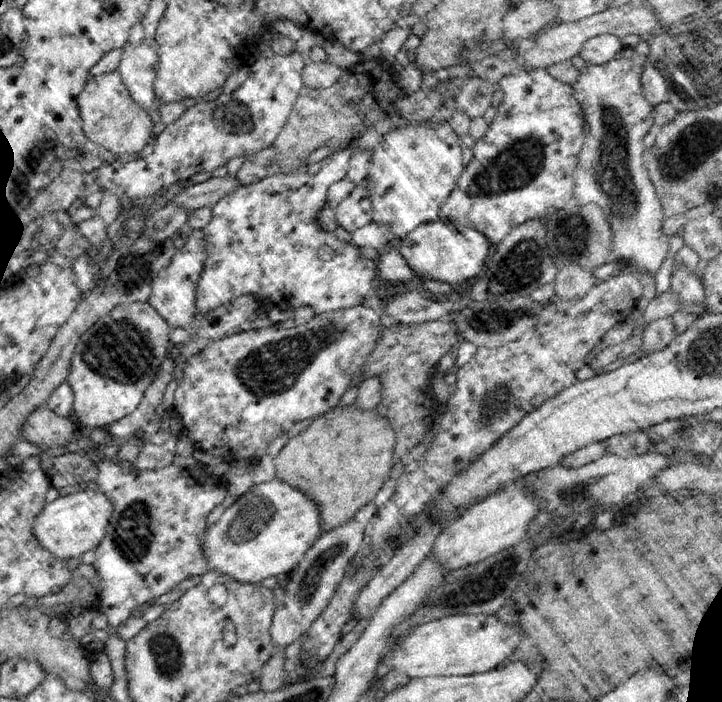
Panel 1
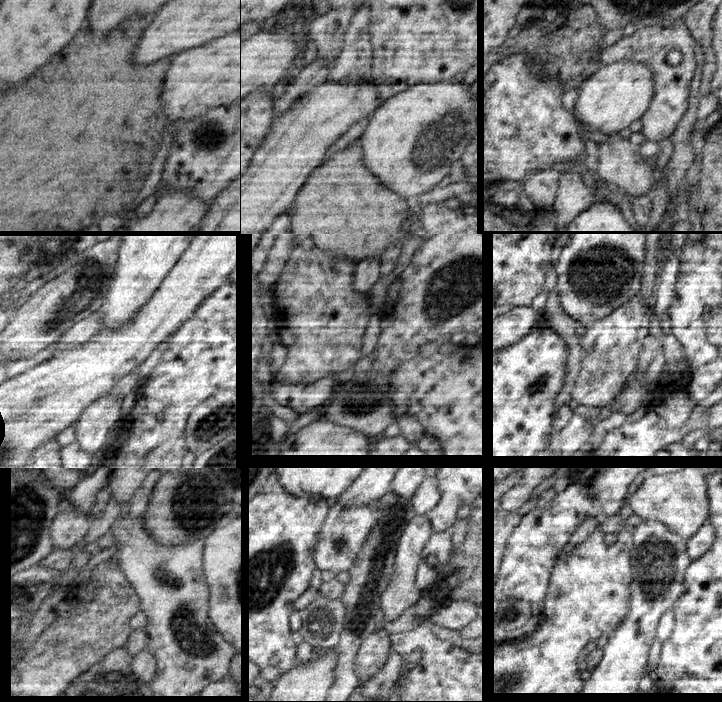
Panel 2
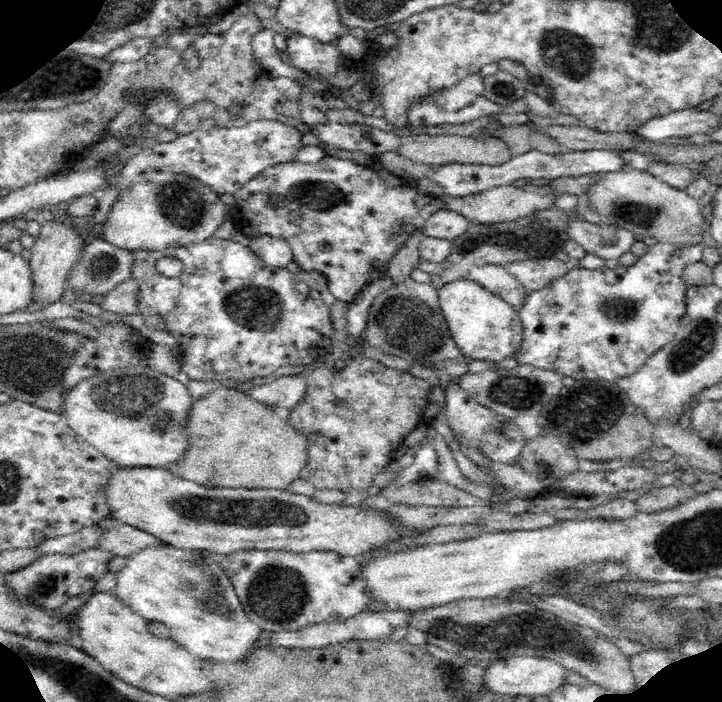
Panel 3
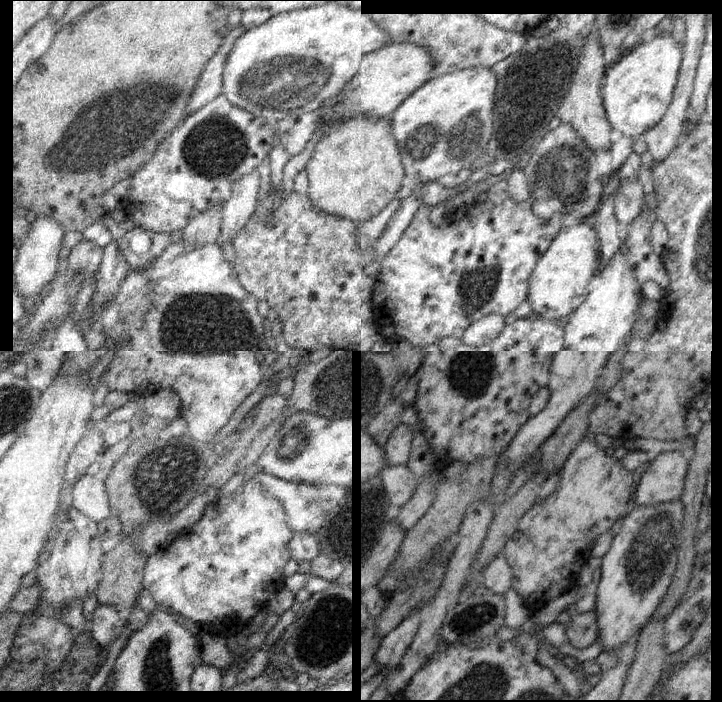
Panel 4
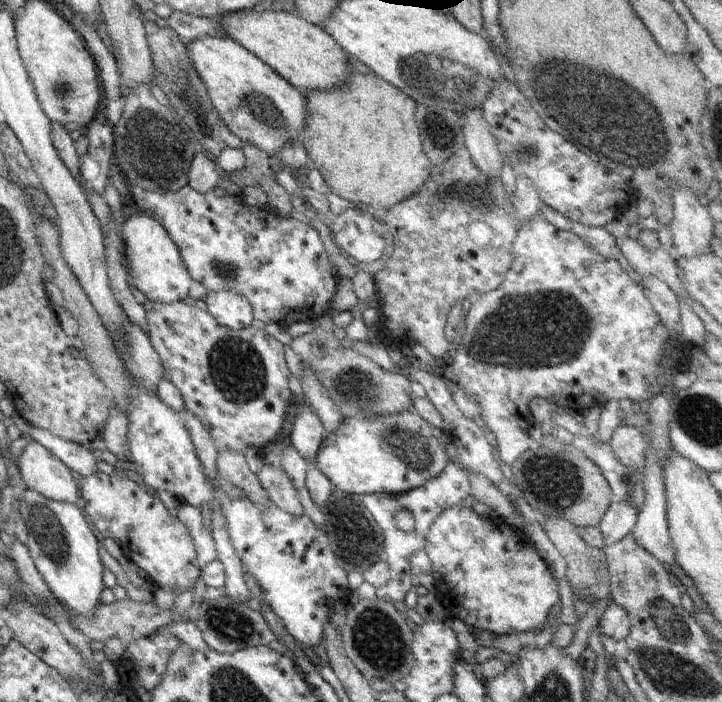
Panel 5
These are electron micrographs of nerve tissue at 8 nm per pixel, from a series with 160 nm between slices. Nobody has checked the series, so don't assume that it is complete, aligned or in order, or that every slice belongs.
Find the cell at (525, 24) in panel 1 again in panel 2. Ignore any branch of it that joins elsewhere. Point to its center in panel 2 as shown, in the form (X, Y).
(299, 695)

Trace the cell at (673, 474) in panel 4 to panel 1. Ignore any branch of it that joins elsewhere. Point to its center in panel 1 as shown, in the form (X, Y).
(114, 122)

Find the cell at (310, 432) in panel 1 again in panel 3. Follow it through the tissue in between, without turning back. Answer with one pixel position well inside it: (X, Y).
(233, 440)

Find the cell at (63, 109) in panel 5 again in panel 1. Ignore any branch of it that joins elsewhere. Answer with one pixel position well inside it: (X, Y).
(67, 527)

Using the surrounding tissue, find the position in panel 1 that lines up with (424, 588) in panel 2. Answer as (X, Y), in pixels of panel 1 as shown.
(368, 107)

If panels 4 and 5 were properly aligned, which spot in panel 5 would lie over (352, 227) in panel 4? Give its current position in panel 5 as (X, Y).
(381, 226)

